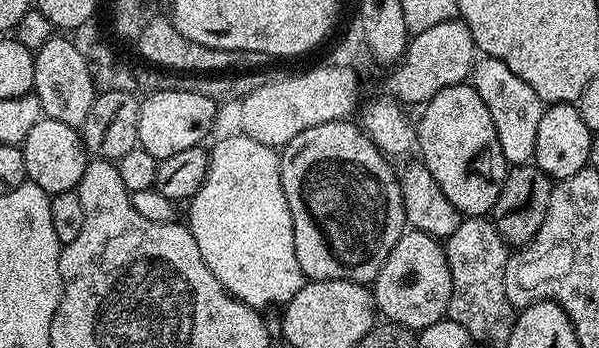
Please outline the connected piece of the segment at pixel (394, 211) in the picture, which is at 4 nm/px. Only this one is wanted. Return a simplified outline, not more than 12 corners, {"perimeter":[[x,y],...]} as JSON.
{"perimeter":[[361,125],[280,150],[305,277],[371,283],[406,226]]}

